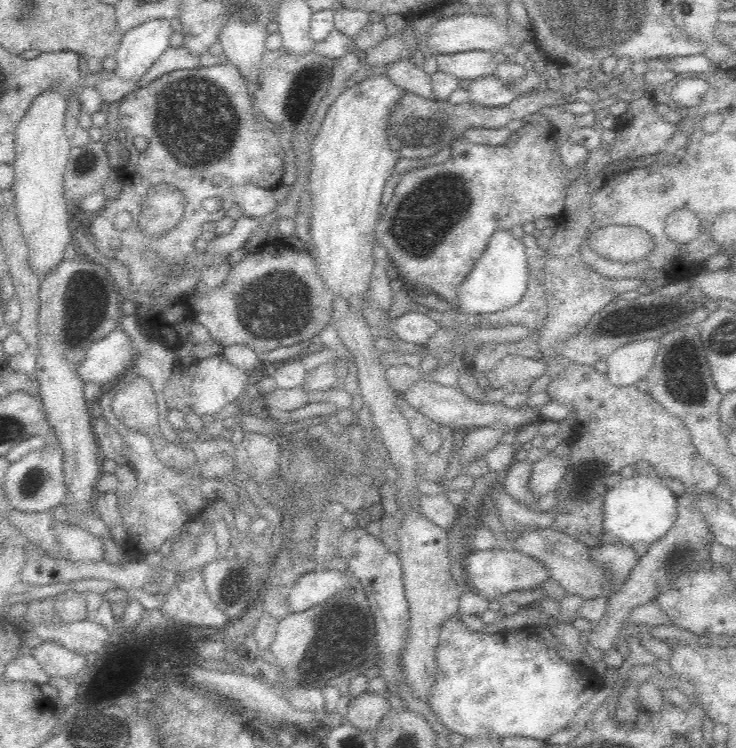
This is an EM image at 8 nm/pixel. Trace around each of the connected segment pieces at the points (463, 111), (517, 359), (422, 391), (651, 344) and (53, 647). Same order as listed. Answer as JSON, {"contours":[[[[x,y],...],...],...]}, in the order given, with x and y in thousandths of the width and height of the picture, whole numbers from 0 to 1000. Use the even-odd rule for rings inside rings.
{"contours":[[[[762,120],[705,124],[701,134],[685,143],[658,143],[639,134],[630,139],[614,140],[607,135],[582,134],[565,126],[552,124],[533,150],[526,172],[531,198],[542,206],[541,211],[565,211],[579,217],[595,201],[611,197],[621,186],[629,183],[636,172],[666,172],[690,170],[693,163],[709,160],[716,152],[732,151],[742,142],[765,144],[772,136],[781,134],[770,130]]],[[[688,476],[675,492],[659,500],[664,519],[681,519],[689,525],[713,525],[727,508],[740,500],[745,484],[738,477]]],[[[577,504],[568,507],[552,524],[543,528],[554,539],[554,544],[579,553],[595,568],[614,572],[615,578],[621,574],[640,575],[652,570],[668,570],[668,567],[679,567],[679,564],[698,572],[736,560],[732,548],[726,544],[717,541],[690,544],[685,537],[668,539],[668,536],[659,533],[641,535],[628,516],[601,516],[590,509],[582,509]]],[[[897,452],[856,455],[834,468],[825,480],[825,503],[837,516],[865,515],[880,500],[894,468]]],[[[60,857],[42,869],[42,876],[53,885],[67,905],[99,906],[117,890],[114,874],[95,872],[73,858]]]]}

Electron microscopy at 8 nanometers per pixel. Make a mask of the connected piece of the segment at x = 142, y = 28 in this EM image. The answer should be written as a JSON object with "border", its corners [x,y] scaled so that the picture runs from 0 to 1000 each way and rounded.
{"border":[[[204,25],[173,40],[166,48],[158,74],[154,96],[164,107],[185,110],[215,80],[224,64],[228,64],[235,41],[231,28],[226,25]]]}

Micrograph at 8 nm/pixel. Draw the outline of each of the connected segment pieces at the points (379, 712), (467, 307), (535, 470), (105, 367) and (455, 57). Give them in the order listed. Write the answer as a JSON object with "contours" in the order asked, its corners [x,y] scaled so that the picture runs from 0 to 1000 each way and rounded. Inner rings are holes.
{"contours":[[[[496,926],[477,933],[467,963],[492,979],[500,979],[511,976],[530,949],[531,941],[523,926]]],[[[674,307],[666,317],[663,329],[660,329],[660,337],[649,345],[644,361],[633,369],[624,382],[618,412],[630,420],[644,421],[668,420],[668,417],[679,417],[679,414],[688,414],[688,412],[698,409],[715,390],[719,373],[717,352],[715,348],[716,342],[712,340],[709,320],[698,317],[690,307]]],[[[738,603],[732,615],[724,619],[720,647],[717,647],[728,666],[757,655],[758,644],[769,634],[769,623],[772,623],[772,608],[758,610]]],[[[166,436],[122,463],[115,481],[106,487],[106,504],[114,512],[145,519],[163,507],[183,484],[188,471]]],[[[641,67],[621,72],[590,74],[595,86],[594,95],[614,99],[626,107],[647,108],[660,102],[670,102],[675,91],[673,70]]]]}

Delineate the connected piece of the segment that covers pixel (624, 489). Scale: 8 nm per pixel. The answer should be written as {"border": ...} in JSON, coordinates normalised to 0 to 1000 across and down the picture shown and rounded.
{"border":[[[859,636],[844,639],[829,654],[821,666],[821,687],[818,690],[819,713],[849,730],[864,729],[882,731],[908,713],[920,694],[920,660],[913,658],[902,644],[902,639],[883,636]]]}

